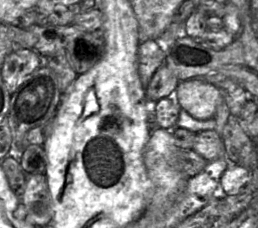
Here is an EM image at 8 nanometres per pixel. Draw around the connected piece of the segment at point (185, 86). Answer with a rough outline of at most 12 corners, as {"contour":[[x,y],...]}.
{"contour":[[202,77],[182,80],[180,107],[199,120],[214,118],[225,93]]}

